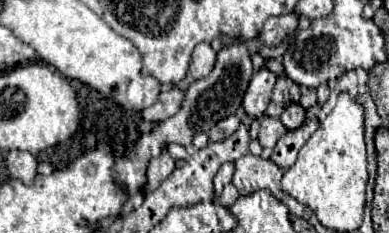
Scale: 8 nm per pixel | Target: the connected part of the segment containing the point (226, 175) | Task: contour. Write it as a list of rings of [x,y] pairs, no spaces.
[[[226,162],[226,164],[218,170],[218,174],[216,174],[216,178],[214,178],[214,190],[216,190],[218,196],[220,196],[220,192],[222,192],[222,186],[228,184],[228,182],[232,182],[232,174],[234,174],[234,164],[232,164],[232,162]]]

